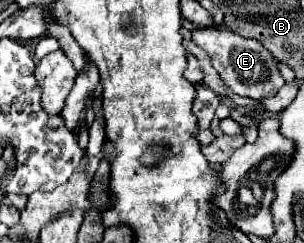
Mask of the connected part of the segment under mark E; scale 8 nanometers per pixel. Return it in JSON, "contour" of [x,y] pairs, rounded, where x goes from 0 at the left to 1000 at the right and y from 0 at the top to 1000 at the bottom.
{"contour":[[[743,119],[632,128],[632,160],[645,185],[678,202],[678,218],[691,226],[697,276],[717,292],[730,333],[789,399],[822,399],[822,407],[888,399],[888,391],[908,391],[908,374],[934,350],[934,325],[921,309],[901,226],[875,193],[862,193],[862,177],[849,177],[842,160],[809,160]]]}

